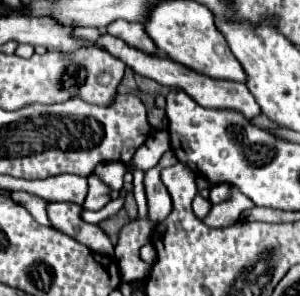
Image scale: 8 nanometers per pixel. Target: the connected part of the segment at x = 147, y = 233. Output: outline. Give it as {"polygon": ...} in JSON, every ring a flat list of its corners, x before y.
{"polygon":[[133,170,133,194,138,207,138,217,122,228,115,245,115,260,119,264,121,280,137,280,149,272,151,264,139,258,139,248,152,241,155,224,149,220,147,199,143,185,144,173]]}

